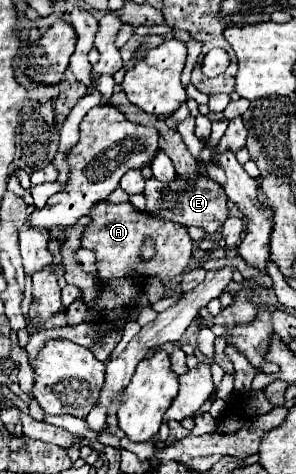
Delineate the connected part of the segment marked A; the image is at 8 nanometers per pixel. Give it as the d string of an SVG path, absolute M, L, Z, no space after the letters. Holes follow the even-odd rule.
M108 201L98 203L90 213L92 223L86 227L82 237L82 247L96 253L98 279L102 283L100 297L96 299L96 307L88 309L84 299L74 301L68 307L66 319L70 325L80 323L102 323L102 325L118 325L122 317L128 317L136 311L136 297L142 289L138 277L154 277L160 281L170 281L184 273L190 257L194 241L186 233L186 227L180 227L172 221L154 219L148 213L136 211L130 203L110 205ZM146 237L152 237L156 243L156 257L150 261L140 259L140 247Z

